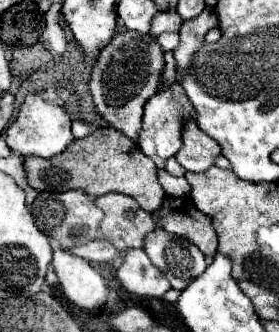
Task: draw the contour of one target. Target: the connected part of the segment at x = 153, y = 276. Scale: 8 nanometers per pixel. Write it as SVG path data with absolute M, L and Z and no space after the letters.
M144 249L128 251L116 275L122 287L128 293L138 295L138 297L160 299L170 289L166 275L158 267L152 265Z

